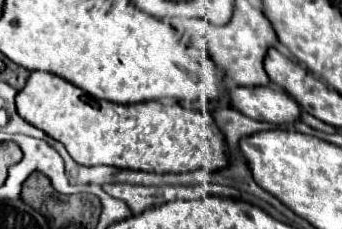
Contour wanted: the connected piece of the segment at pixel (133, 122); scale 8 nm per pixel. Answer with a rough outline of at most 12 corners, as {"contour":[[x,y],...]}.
{"contour":[[32,71],[20,117],[80,165],[230,165],[212,115]]}

